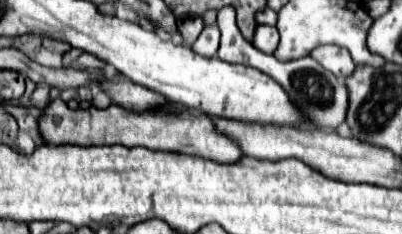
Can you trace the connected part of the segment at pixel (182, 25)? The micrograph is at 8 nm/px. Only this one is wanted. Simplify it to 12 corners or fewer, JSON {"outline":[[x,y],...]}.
{"outline":[[201,17],[177,19],[177,29],[187,45],[203,31]]}

